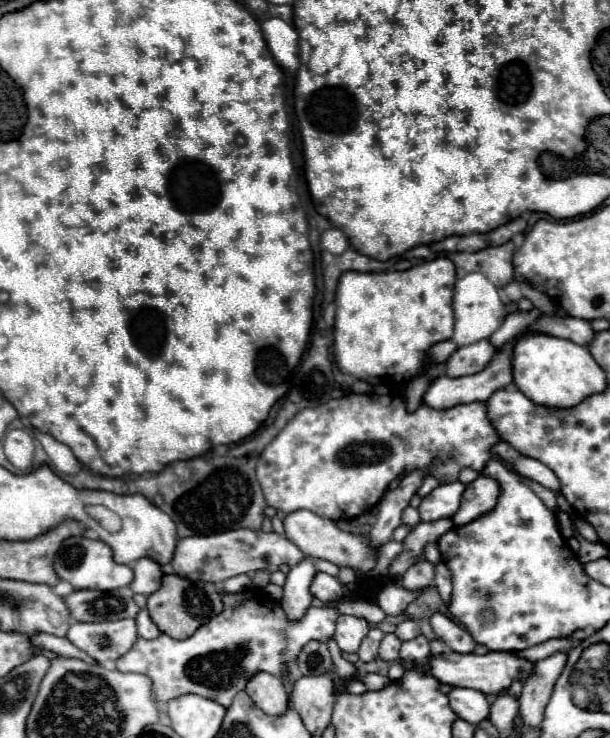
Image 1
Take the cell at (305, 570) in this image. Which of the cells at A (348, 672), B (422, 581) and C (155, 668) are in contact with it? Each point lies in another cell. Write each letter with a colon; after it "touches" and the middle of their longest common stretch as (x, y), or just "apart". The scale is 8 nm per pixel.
A: apart
B: apart
C: touches (288, 617)

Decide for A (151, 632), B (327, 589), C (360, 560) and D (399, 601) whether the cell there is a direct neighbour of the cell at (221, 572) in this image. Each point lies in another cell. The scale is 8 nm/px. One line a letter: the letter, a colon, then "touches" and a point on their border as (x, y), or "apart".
A: apart
B: apart
C: touches (294, 544)
D: apart

